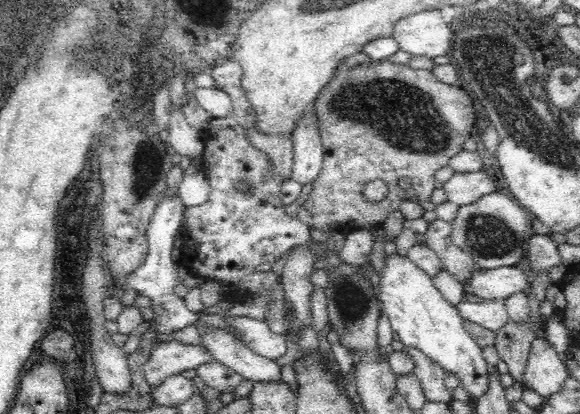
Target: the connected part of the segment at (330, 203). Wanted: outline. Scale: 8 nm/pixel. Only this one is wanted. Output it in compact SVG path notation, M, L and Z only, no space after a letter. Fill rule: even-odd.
M370 61L370 63L362 63L358 67L353 67L348 69L348 71L341 71L338 68L335 68L334 75L332 76L331 81L320 91L318 97L314 102L315 114L318 124L318 131L321 135L321 142L323 145L323 164L315 182L313 183L313 188L308 195L308 199L302 205L299 205L297 208L298 219L301 222L304 222L310 227L315 227L316 229L322 229L322 231L329 232L329 225L335 223L337 228L341 231L348 232L350 230L357 229L369 229L371 227L380 225L384 223L385 219L398 209L402 201L414 199L415 201L430 201L430 195L434 191L434 173L442 167L449 165L451 157L454 157L462 148L463 143L466 137L473 136L474 122L476 121L476 112L472 105L472 100L468 93L463 90L463 87L448 85L447 83L442 83L441 81L436 80L432 71L422 70L422 69L412 69L408 64L398 65L398 63L390 63L390 61ZM406 177L411 180L411 188L409 190L402 190L398 186L398 179ZM374 179L381 179L384 183L387 183L389 192L386 199L382 201L374 201L371 203L366 200L364 197L364 187L374 181Z

